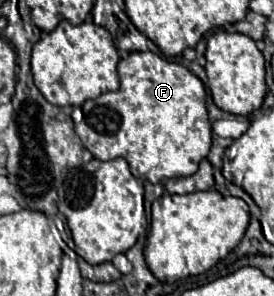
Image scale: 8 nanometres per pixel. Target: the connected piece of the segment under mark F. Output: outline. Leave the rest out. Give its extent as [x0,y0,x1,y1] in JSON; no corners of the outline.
[75,52,211,184]

